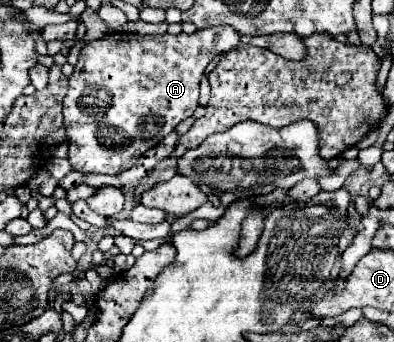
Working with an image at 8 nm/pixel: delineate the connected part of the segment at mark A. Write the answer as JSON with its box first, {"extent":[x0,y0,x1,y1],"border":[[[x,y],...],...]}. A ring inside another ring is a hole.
{"extent":[63,27,235,175],"border":[[[207,27],[193,35],[137,35],[137,33],[107,33],[103,39],[89,41],[79,53],[77,67],[69,79],[69,91],[63,99],[63,125],[69,139],[69,163],[79,173],[117,175],[135,165],[145,153],[145,141],[155,147],[183,119],[197,109],[199,83],[205,67],[219,53],[235,47],[231,27]]]}

